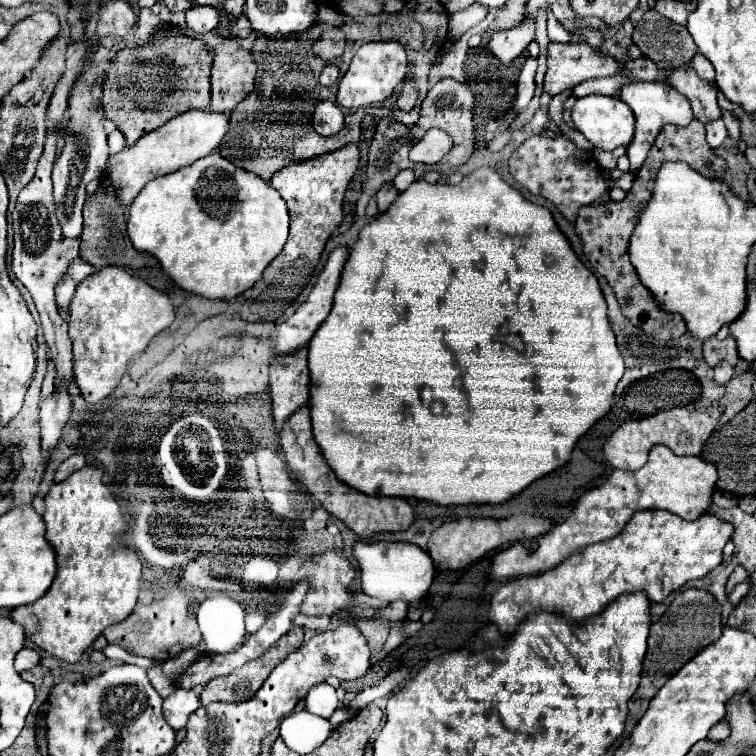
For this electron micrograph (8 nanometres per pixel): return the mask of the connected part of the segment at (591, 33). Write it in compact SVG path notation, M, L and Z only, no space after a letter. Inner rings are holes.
M584 30L582 34L574 34L574 38L572 38L572 42L588 42L590 46L594 46L594 48L600 48L602 46L602 34L598 32L598 30Z

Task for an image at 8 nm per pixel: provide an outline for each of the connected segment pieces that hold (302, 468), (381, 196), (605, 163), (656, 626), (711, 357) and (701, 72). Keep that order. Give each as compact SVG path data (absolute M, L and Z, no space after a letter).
M308 406L300 408L290 420L286 420L286 426L280 432L280 444L282 452L286 456L286 464L292 470L294 478L306 486L306 490L338 520L342 520L352 532L356 532L360 538L372 538L380 532L398 532L406 530L412 520L414 512L410 504L404 498L382 498L382 496L366 496L362 492L356 492L354 488L346 486L336 478L336 474L326 464L324 456L320 454L320 448L314 442L312 426L310 426L310 412Z
M390 182L390 184L384 184L384 186L378 190L378 194L376 194L376 198L378 198L378 210L380 210L380 212L386 212L388 206L396 200L396 196L398 196L398 190L394 188L394 184L392 184L392 182Z
M616 148L616 150L594 150L594 158L598 160L598 164L604 170L614 170L616 168L616 160L618 156L622 156L626 152L626 148Z
M688 588L680 592L666 612L650 626L648 652L644 656L642 666L676 666L678 670L692 660L700 650L718 640L722 634L722 604L714 602L714 598L706 590Z
M728 336L726 340L716 340L716 338L706 340L704 342L704 362L710 368L716 368L720 362L728 362L730 366L736 366L738 352L736 352L734 338Z
M696 52L696 56L692 58L690 66L696 70L696 74L698 74L702 80L714 80L714 68L712 68L712 64L706 60L706 56L702 56L700 52Z

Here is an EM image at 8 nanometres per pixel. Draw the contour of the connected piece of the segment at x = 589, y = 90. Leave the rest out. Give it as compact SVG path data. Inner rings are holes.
M622 75L589 79L576 85L572 89L572 95L579 98L593 93L613 96L624 82L626 76Z

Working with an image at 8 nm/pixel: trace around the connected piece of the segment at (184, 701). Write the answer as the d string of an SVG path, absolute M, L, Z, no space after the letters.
M176 688L176 690L164 700L164 706L162 706L164 720L170 724L170 728L180 730L180 728L186 726L188 716L190 716L198 706L200 706L200 702L198 702L198 694L196 694L194 690Z

